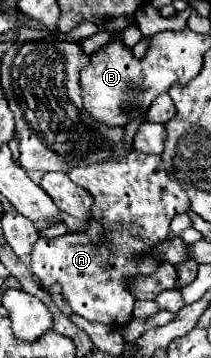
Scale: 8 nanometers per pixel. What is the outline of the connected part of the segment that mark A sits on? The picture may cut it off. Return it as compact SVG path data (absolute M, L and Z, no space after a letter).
M130 151L118 161L110 159L102 163L90 163L86 167L72 167L68 177L76 185L88 189L88 193L94 197L94 209L88 219L88 229L84 233L66 233L56 239L38 239L32 251L32 263L30 263L32 273L40 279L42 287L46 289L52 283L60 283L62 295L66 297L70 309L76 315L88 321L120 329L130 321L132 307L136 301L126 287L128 279L132 275L148 275L158 267L158 261L144 253L148 253L154 245L158 245L168 237L170 233L168 225L172 217L184 213L190 207L190 201L182 191L182 187L166 175L166 169L158 155L144 155Z

